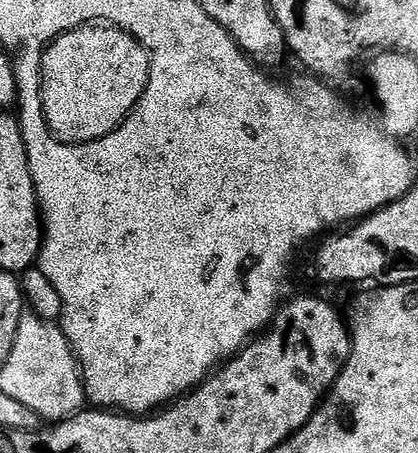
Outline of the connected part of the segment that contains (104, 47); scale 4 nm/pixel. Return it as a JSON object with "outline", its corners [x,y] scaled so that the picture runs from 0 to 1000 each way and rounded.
{"outline":[[[246,46],[237,55],[194,55],[151,68],[144,79],[115,86],[96,99],[93,190],[86,194],[91,245],[100,247],[103,278],[122,311],[156,325],[203,325],[270,289],[289,289],[294,260],[318,254],[333,236],[333,205],[347,188],[352,130],[342,113],[318,95],[311,64],[280,46]]]}

